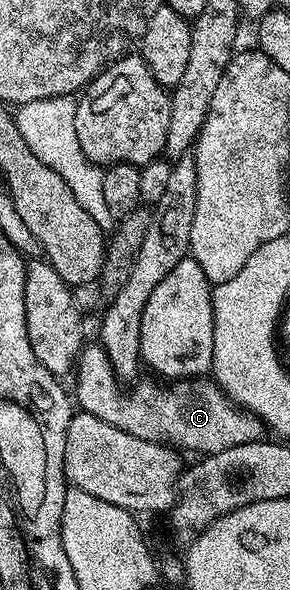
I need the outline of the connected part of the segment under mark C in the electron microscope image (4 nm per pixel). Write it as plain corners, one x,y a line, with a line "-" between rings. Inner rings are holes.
98,342
88,343
79,353
78,372
79,381
75,384
75,390
73,389
78,407
101,418
101,422
109,422
142,440
152,440
154,444
164,443
179,450
188,448
191,452
199,452
195,454
210,454
264,439
263,421
250,411
236,406
214,379
187,378
182,382
172,383
175,384
172,388
167,382
143,380
132,392
123,396
111,361
107,359
102,344

